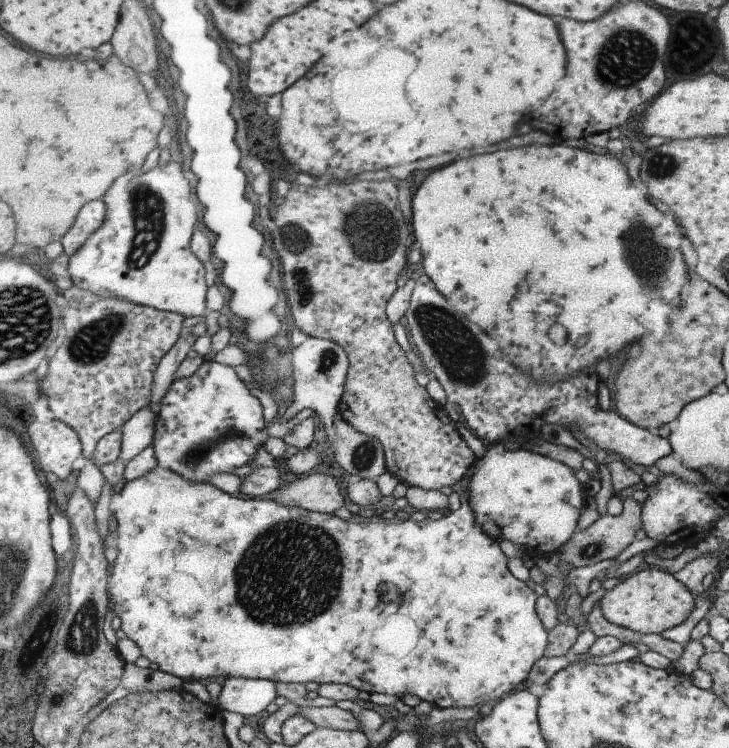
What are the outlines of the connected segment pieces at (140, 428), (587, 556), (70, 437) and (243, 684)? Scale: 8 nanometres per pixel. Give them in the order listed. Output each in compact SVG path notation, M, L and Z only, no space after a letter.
M145 407L123 426L121 463L137 458L148 446L154 444L158 410Z
M632 498L627 499L624 502L624 511L619 516L603 514L586 530L577 530L573 538L560 548L558 557L574 567L599 564L603 560L617 558L635 542L637 532L643 529L642 509L640 502Z
M54 418L52 421L42 424L33 421L28 426L28 436L34 448L34 460L42 466L43 472L53 472L59 480L65 480L71 476L71 470L78 467L84 454L84 445L77 431L61 419Z
M229 677L221 687L218 705L243 717L257 716L277 698L277 684L267 679Z

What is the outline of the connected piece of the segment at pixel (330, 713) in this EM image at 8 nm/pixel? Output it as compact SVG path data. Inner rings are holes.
M339 706L330 707L305 707L301 712L318 727L329 727L332 729L343 729L346 731L360 731L361 723L358 716L352 710L344 710Z

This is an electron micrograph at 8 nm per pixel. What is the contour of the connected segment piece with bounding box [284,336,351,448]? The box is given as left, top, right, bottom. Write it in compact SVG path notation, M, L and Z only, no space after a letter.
M311 337L292 350L292 376L294 384L294 400L291 408L285 413L284 419L295 418L301 410L309 407L319 416L319 419L325 424L328 433L327 440L334 448L332 436L333 421L336 414L339 413L339 406L348 382L348 370L351 362L348 357L348 351L334 340L321 337Z

